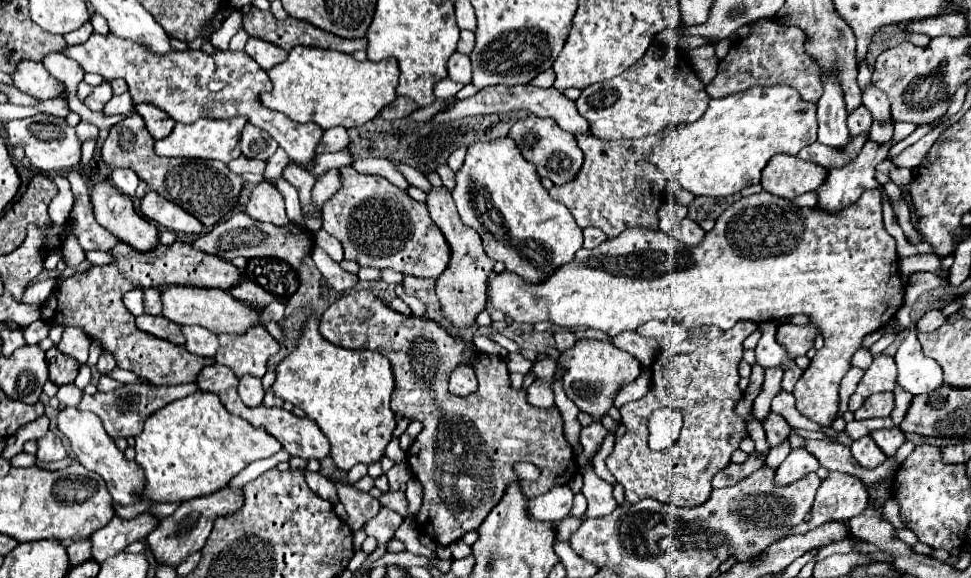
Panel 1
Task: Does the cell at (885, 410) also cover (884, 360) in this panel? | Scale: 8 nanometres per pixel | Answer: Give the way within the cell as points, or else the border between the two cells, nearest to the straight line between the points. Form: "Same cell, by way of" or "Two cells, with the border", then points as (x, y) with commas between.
Two cells, with the border (855, 414), (871, 395), (874, 395), (875, 393), (882, 393), (885, 391), (893, 392)

